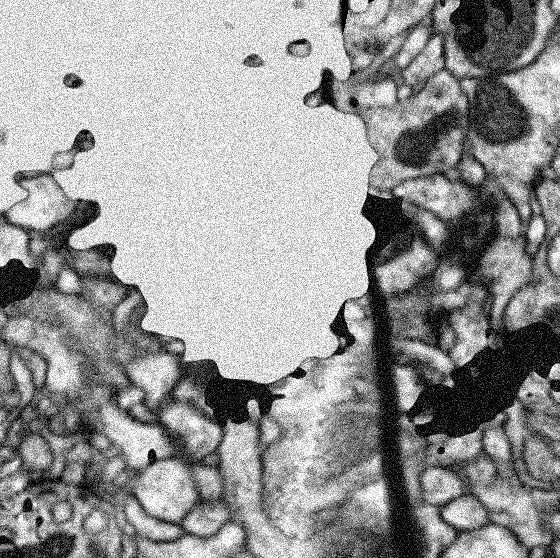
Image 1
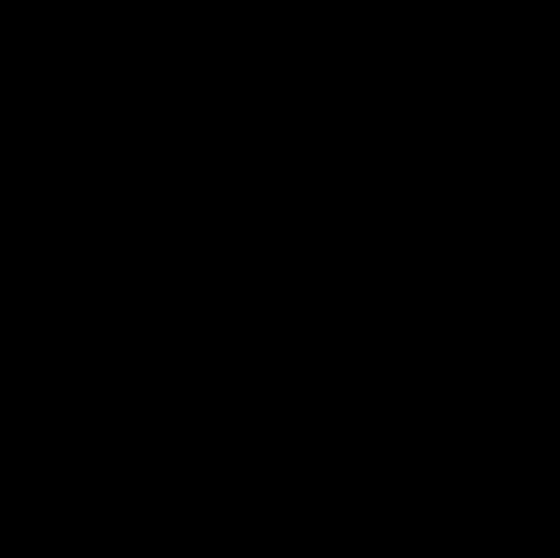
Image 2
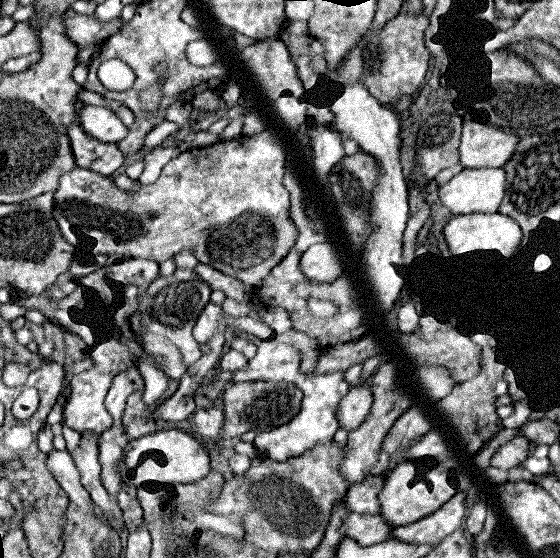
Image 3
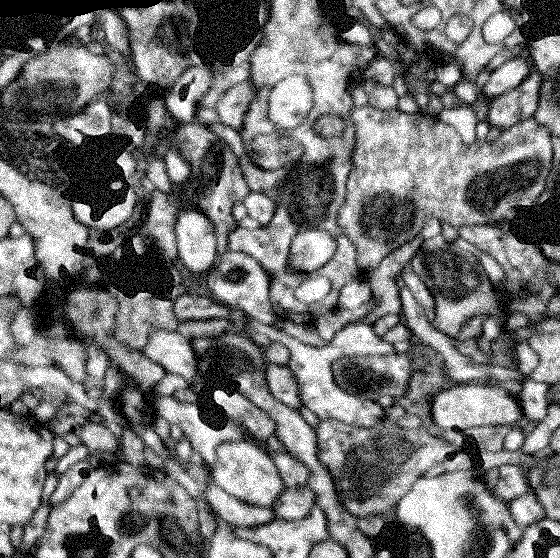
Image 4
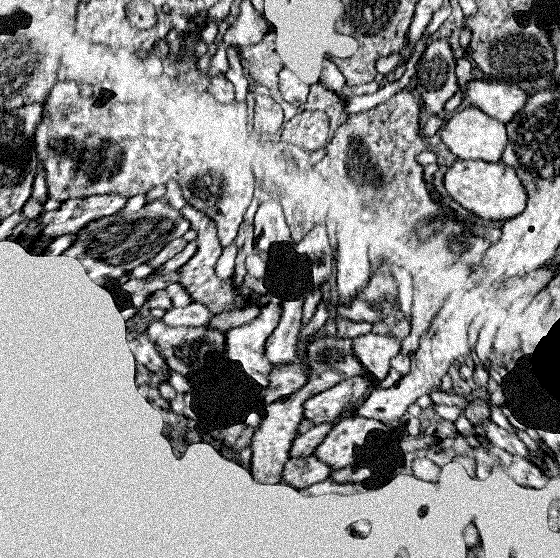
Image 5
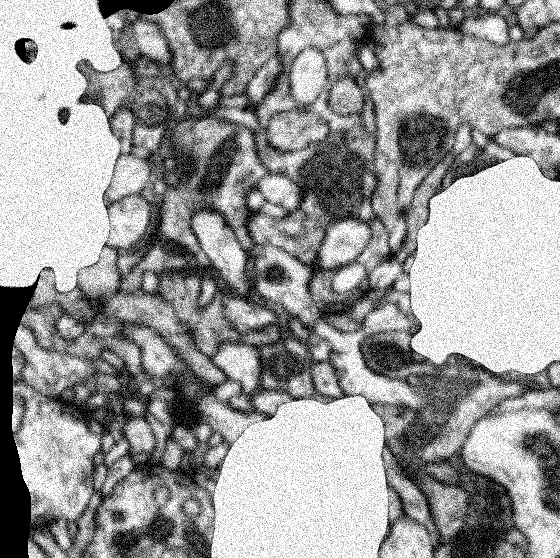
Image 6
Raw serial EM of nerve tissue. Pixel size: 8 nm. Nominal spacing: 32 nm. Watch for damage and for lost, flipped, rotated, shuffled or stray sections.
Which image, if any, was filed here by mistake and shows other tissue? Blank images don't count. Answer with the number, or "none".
none

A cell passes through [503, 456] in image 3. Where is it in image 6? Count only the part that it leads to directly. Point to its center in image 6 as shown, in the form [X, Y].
[141, 437]

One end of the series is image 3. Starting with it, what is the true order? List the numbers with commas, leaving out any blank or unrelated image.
3, 4, 6, 1, 5

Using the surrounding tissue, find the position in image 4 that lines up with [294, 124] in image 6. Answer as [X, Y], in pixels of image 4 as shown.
[273, 145]

